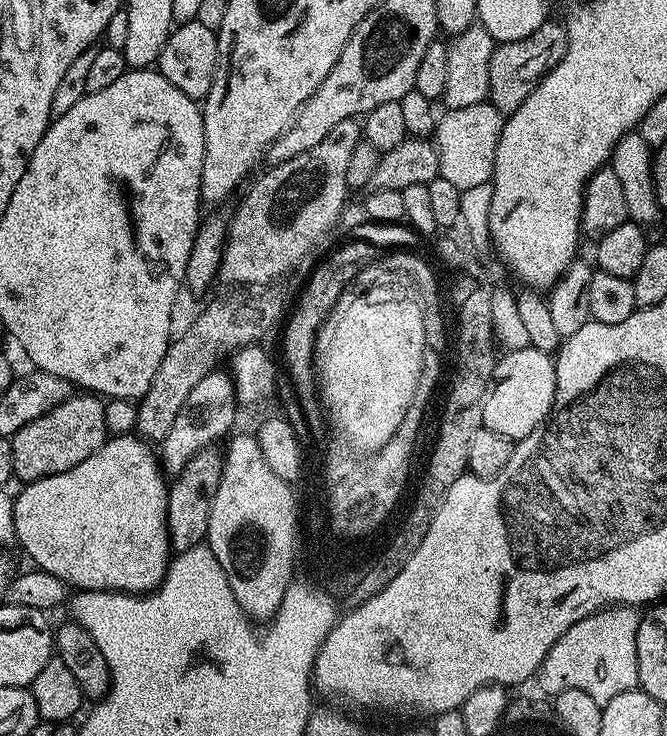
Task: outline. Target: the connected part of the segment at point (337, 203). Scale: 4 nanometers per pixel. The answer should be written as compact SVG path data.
M343 120L318 146L310 146L310 150L302 150L302 154L269 167L269 172L260 177L257 175L247 185L248 193L227 223L228 238L224 241L219 279L228 284L272 286L268 284L294 271L311 254L320 236L335 226L344 199L350 195L346 166L361 139L361 121Z

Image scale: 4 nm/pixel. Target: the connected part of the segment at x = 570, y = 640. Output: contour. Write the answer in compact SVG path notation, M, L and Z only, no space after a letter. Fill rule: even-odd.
M613 606L592 612L582 622L574 622L558 642L546 654L538 673L539 691L555 694L562 690L583 690L590 698L606 702L623 692L631 692L640 683L638 678L638 626L641 613L632 606Z

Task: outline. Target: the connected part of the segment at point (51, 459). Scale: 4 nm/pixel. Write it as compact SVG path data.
M74 394L66 402L54 406L42 418L34 418L12 437L14 450L14 477L17 481L41 480L66 470L74 470L78 462L86 462L94 454L110 433L106 426L105 401L96 394Z

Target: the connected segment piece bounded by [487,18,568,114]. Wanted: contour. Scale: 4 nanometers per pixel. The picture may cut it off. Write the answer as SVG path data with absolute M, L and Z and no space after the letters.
M555 19L544 21L534 34L521 40L506 40L495 45L490 58L489 92L487 99L505 114L510 114L530 98L541 78L549 72L562 58L568 49L568 29L563 23L555 24Z

